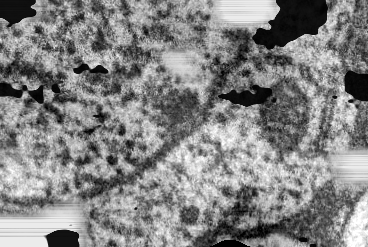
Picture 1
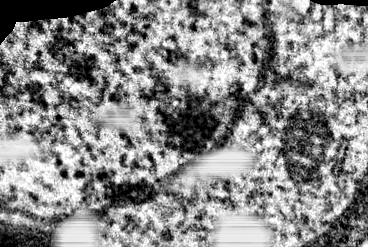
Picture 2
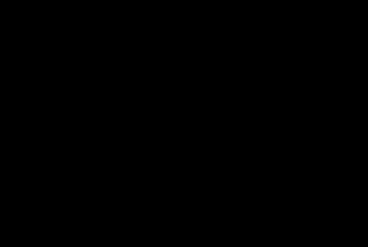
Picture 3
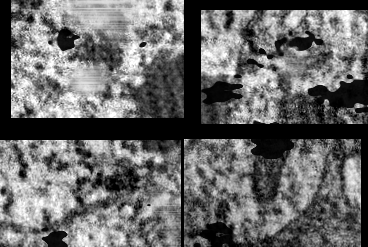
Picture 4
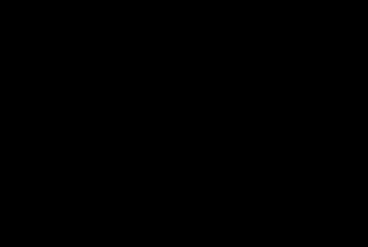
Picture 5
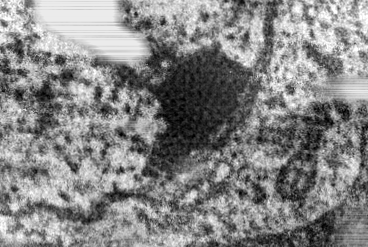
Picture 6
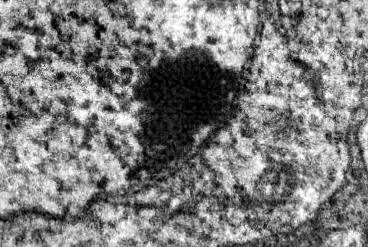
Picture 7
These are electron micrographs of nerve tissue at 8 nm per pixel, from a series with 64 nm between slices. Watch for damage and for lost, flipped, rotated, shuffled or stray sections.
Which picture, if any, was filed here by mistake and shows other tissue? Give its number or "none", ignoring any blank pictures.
none

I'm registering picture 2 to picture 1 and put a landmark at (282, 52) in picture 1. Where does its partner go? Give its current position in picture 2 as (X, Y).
(302, 79)

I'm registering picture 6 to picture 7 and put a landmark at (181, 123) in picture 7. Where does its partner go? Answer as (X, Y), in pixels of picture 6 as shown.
(197, 122)

